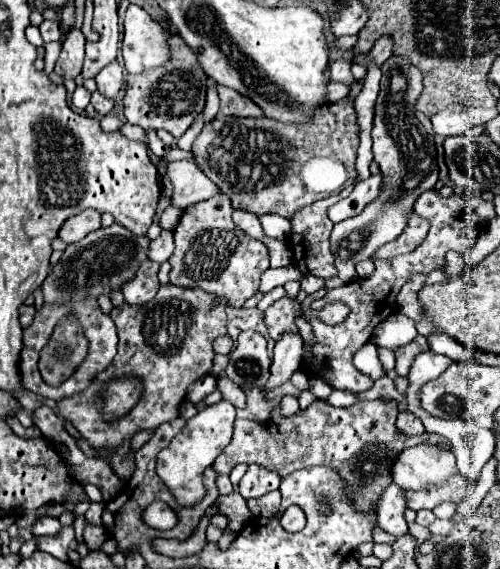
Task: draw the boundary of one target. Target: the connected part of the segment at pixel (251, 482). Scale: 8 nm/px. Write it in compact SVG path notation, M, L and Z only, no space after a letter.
M249 464L249 470L239 482L239 494L249 500L249 498L259 498L271 490L277 490L281 484L281 476L273 470L267 470L259 464Z

